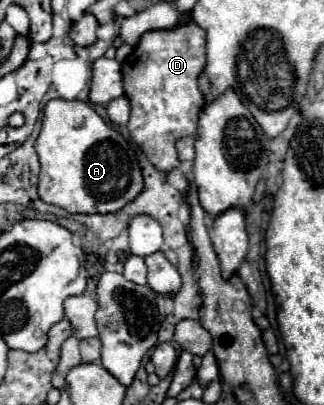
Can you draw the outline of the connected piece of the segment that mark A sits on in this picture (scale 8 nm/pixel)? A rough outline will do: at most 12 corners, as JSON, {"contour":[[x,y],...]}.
{"contour":[[51,99],[39,197],[115,213],[143,189],[135,151],[83,101]]}

